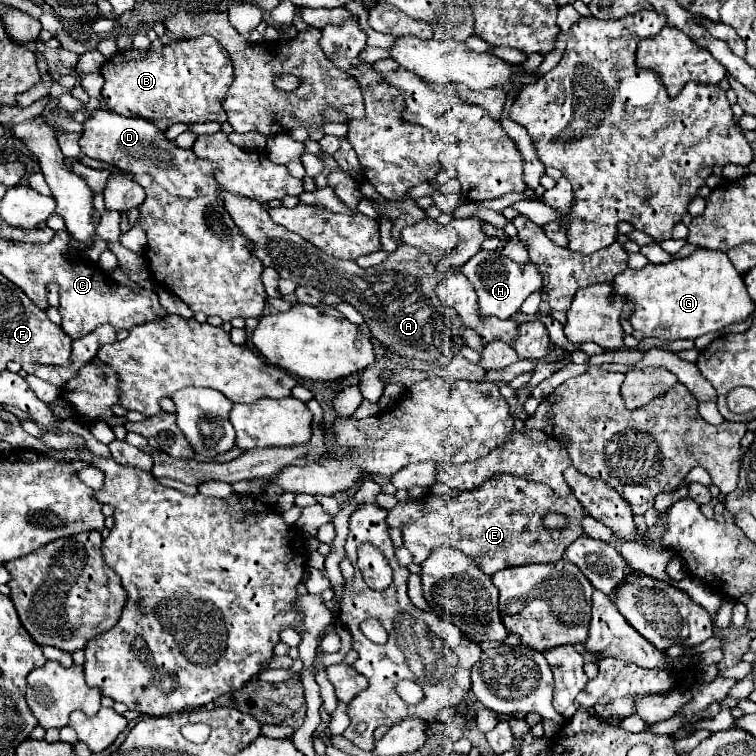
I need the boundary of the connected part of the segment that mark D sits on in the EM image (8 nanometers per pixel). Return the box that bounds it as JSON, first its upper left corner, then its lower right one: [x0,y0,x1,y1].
[79,109,267,321]

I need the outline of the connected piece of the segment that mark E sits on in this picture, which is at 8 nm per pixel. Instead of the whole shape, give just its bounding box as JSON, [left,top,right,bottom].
[387,475,583,577]

